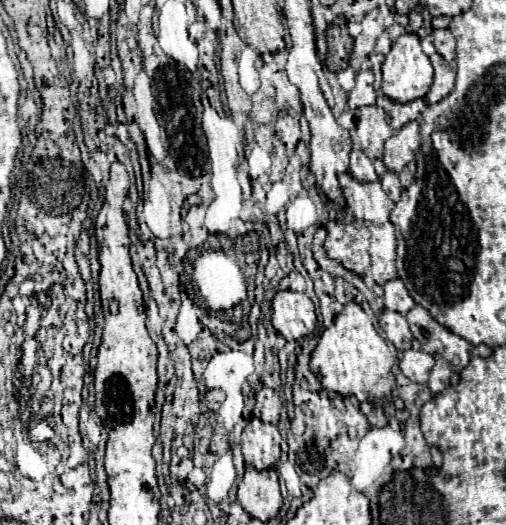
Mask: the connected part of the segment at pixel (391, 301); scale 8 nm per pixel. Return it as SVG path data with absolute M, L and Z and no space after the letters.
M400 278L384 284L384 304L388 310L400 312L400 314L408 314L416 306L416 302L408 294L408 290Z

